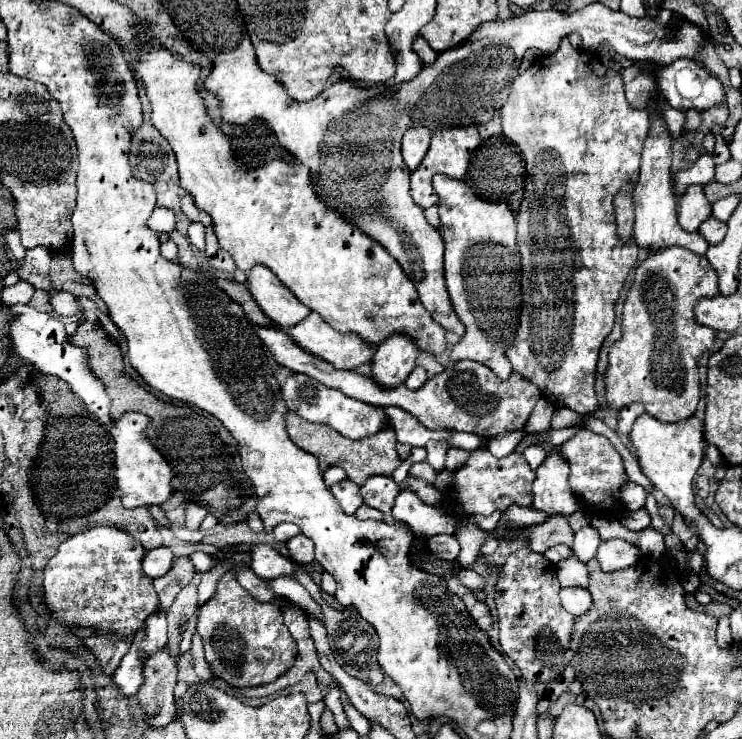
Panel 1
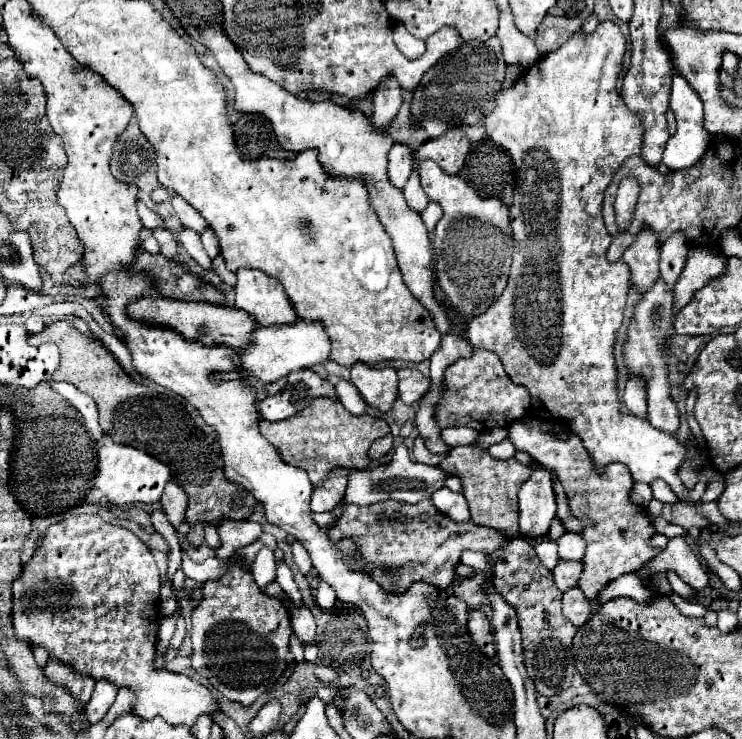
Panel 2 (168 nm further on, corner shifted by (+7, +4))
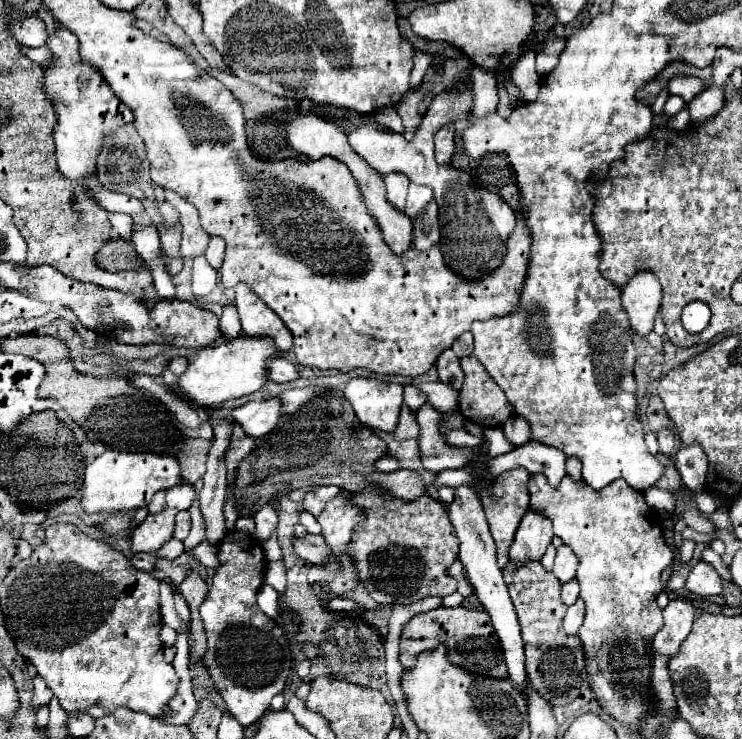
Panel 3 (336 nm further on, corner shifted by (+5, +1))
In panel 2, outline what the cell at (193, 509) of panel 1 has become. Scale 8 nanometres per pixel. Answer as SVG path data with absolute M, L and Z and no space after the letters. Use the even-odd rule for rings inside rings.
M166 486L164 488L164 494L160 498L160 504L164 506L164 512L166 512L166 518L168 522L178 528L180 524L186 522L186 506L188 506L188 496L180 490L180 486Z

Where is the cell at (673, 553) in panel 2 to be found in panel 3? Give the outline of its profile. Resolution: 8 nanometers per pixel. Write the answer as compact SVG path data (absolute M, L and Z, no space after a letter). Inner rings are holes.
M700 561L688 575L686 583L688 591L696 595L720 595L722 593L722 579L714 571L714 567L706 561Z

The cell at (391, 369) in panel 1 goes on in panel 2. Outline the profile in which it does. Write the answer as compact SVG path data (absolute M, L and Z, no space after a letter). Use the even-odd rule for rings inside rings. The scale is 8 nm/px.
M356 362L350 382L360 390L368 406L382 412L390 410L398 396L398 372L394 368L372 368L364 362Z

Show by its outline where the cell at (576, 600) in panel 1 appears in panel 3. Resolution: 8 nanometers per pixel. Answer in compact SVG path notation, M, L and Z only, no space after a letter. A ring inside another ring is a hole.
M578 599L574 605L568 607L568 613L564 617L564 631L568 635L576 635L582 621L584 621L584 605L582 605L582 599Z

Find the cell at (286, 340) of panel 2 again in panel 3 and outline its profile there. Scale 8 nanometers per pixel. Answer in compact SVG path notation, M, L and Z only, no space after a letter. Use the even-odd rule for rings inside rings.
M244 335L234 341L224 341L224 343L200 349L190 359L180 381L168 389L176 393L180 399L192 401L200 407L218 407L228 399L238 399L238 397L256 393L268 381L266 361L278 355L280 353L278 349L274 349L274 343L270 339L258 339L258 337Z

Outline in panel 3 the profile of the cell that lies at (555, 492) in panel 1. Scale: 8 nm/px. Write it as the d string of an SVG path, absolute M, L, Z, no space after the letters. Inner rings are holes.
M526 513L522 519L514 543L510 545L510 561L520 567L528 561L540 561L552 543L554 533L550 521L540 517L540 513Z

